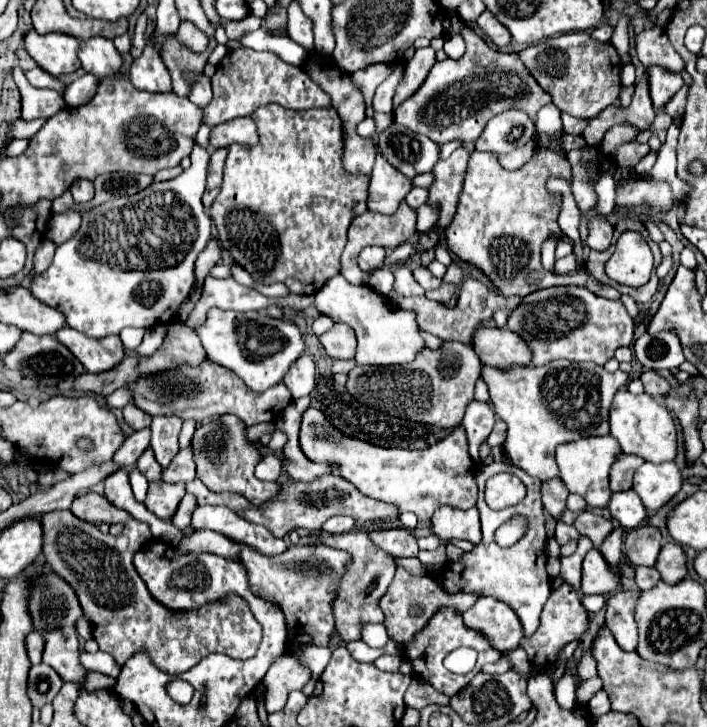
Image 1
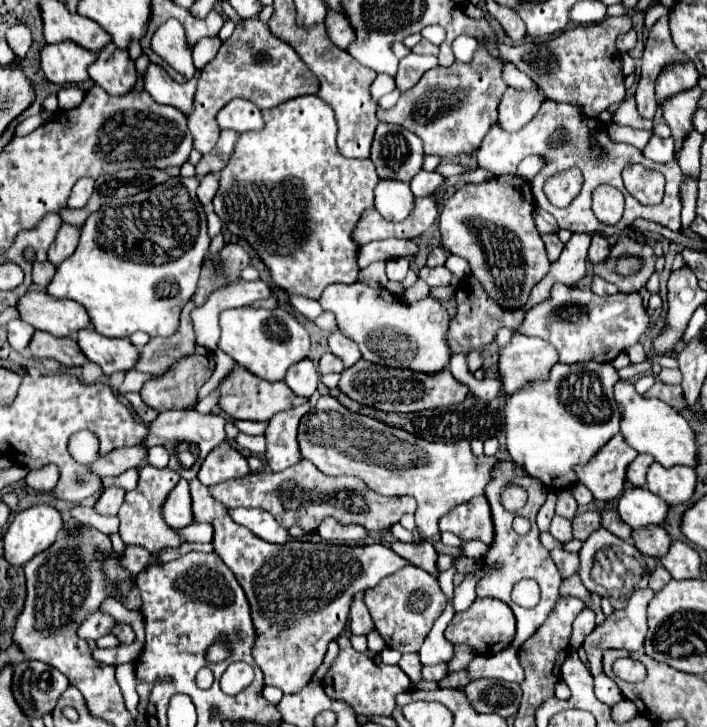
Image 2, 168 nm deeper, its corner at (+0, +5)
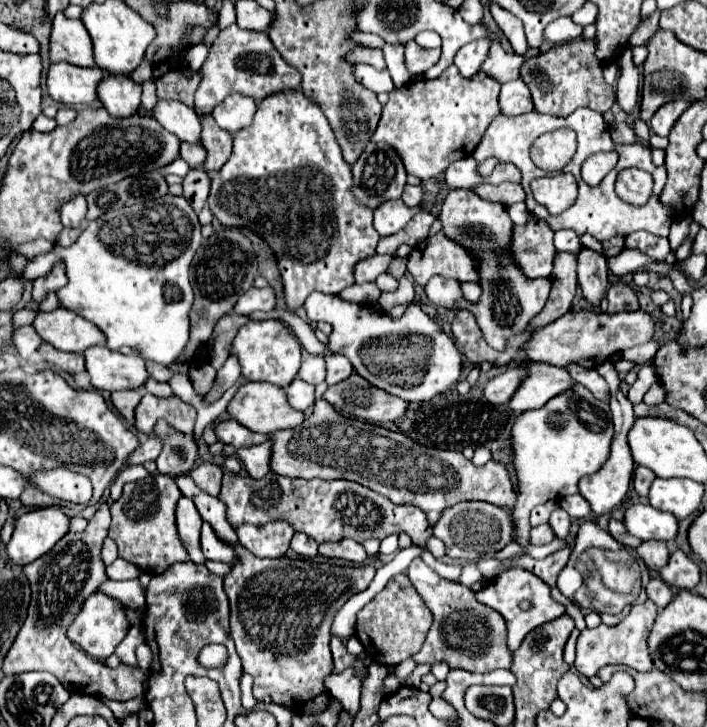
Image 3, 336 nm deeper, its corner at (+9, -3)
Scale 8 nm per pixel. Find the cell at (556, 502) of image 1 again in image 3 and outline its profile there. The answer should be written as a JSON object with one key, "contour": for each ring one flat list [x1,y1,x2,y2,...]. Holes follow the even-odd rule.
{"contour":[[557,507,557,509,551,513,549,525,551,525,553,533,555,533,559,539,567,539,569,527,571,527,571,517,569,517,561,507]]}

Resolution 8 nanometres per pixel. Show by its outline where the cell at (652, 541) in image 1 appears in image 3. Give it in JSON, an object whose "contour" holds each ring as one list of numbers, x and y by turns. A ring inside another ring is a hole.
{"contour":[[643,541,635,551,645,561,645,565,649,569,653,569,653,571,659,571,669,561,669,551,667,551,667,545,665,543]]}

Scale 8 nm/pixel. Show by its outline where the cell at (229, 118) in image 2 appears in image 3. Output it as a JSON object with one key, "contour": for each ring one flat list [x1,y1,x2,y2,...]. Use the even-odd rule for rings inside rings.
{"contour":[[229,95,229,99,221,101,213,109,213,119,217,121,217,125,221,129,225,129,233,135,251,125,255,109,257,109,257,105,253,103,253,99,243,97,243,95]]}

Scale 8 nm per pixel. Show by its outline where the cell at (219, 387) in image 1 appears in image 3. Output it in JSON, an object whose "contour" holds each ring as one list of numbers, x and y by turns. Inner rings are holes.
{"contour":[[243,383,233,399,227,405,227,415,231,419,235,419,237,423,241,423,243,427,257,431,257,433,275,433,281,429,289,429,289,427,297,427,305,417,301,411,289,407,287,399,285,399,285,389,271,385,271,383]]}

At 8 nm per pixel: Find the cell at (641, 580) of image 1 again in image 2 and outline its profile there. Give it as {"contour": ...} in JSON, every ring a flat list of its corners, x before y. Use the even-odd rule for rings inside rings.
{"contour":[[658,565,652,573,650,573,650,589,654,589,654,591,660,591,668,581,670,581,672,577,670,577,670,573,662,567,662,565]]}

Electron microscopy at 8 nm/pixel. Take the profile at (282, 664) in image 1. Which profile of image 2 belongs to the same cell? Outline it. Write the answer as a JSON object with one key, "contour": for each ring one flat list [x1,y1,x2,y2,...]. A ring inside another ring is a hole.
{"contour":[[198,479,190,481,190,493,194,519,212,523,214,551,232,569,248,597,256,631,252,655,264,673,264,683,280,687,284,693,298,693,310,683,328,643,340,637,348,623,354,593,378,585,382,577,408,565,382,543,360,547,300,539,290,539,284,545,266,543,246,527,236,525,228,509]]}

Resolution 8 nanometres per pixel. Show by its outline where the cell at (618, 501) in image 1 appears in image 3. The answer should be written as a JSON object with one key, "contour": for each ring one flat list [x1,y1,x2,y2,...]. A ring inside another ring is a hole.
{"contour":[[633,503,625,509,623,525,631,535,643,541,647,539,669,541,675,539,677,535,677,519,673,519,673,515,657,511,655,507,643,503]]}

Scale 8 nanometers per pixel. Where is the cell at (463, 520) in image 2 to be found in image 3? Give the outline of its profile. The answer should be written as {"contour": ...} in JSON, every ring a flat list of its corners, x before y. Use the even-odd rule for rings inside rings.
{"contour":[[461,501,443,511,439,523,433,527,433,535,447,547,447,555,453,559,479,561,483,555,493,555,511,543,511,521,507,511,485,501]]}

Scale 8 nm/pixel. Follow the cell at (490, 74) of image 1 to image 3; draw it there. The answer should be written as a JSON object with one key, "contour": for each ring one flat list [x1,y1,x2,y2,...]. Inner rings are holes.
{"contour":[[455,65,447,67,437,79,411,81,389,93,389,101,383,105,383,115,371,141,391,143,401,155,409,175,417,175,423,181,439,177,453,161,473,153,489,123,501,113,497,103,499,89,501,85,483,71,465,79]]}

